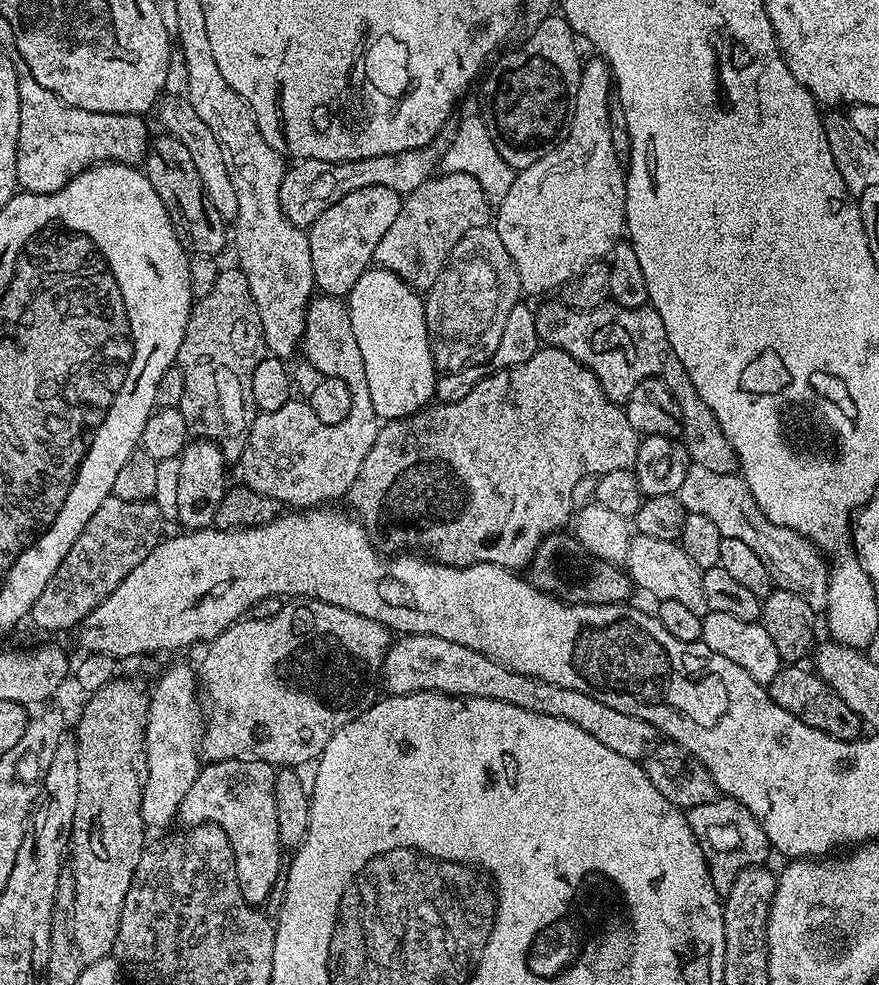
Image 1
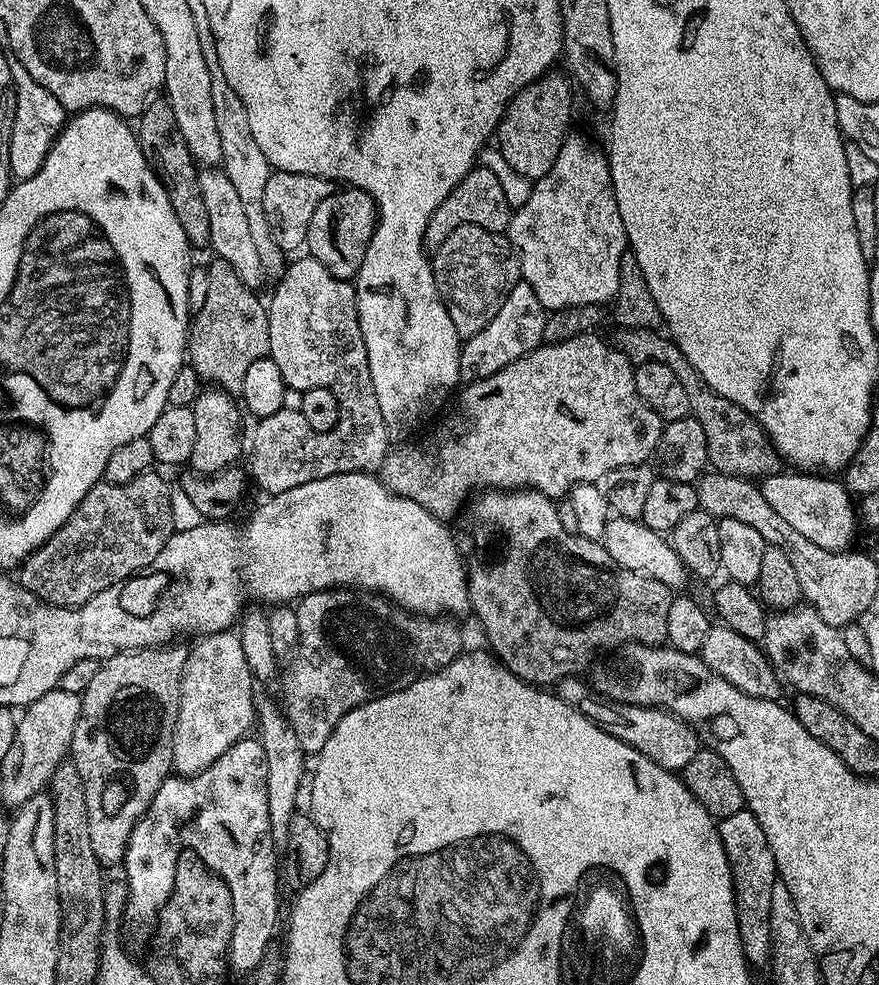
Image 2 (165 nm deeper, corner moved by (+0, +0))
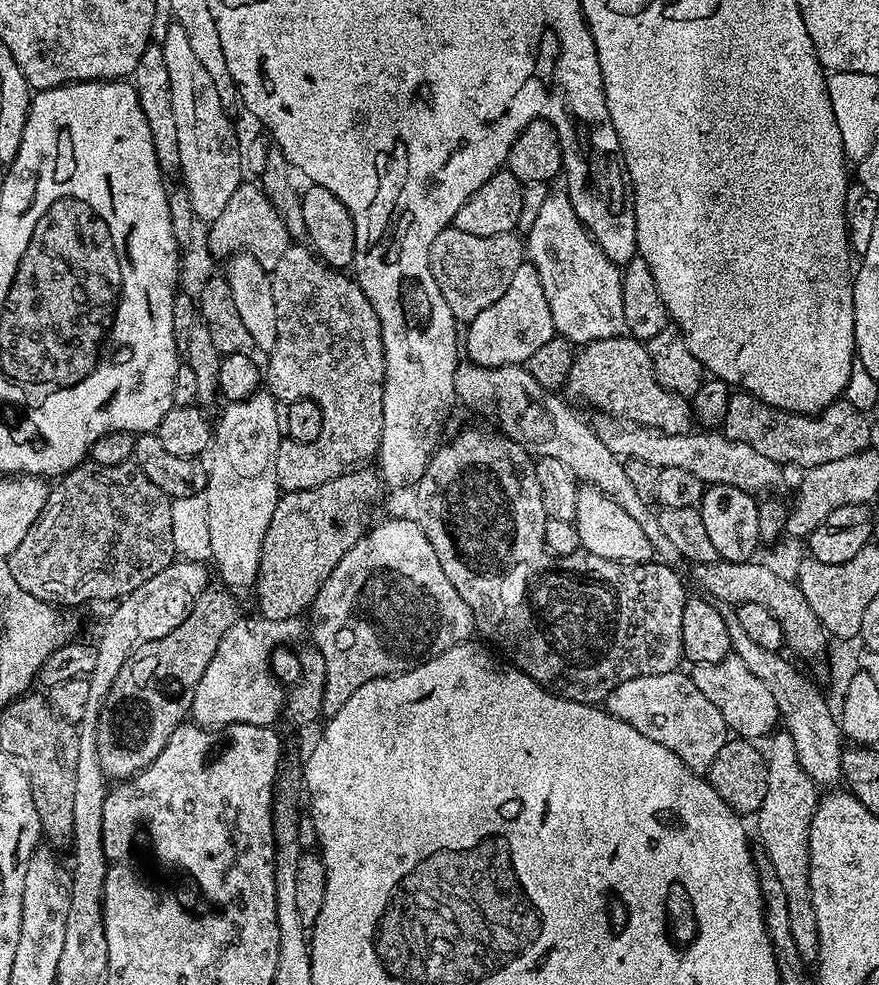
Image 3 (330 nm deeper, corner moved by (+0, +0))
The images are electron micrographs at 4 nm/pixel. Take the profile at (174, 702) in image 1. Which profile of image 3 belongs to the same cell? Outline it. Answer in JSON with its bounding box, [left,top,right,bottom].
[191,618,292,728]

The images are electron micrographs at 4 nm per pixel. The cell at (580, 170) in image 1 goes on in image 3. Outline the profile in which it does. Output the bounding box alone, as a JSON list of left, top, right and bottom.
[526,191,625,346]

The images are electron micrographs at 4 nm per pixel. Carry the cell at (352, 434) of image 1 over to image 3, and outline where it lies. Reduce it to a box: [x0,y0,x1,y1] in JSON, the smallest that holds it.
[265,243,384,492]

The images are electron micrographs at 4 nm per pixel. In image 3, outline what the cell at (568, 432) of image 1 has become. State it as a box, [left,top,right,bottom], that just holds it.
[566,334,694,434]

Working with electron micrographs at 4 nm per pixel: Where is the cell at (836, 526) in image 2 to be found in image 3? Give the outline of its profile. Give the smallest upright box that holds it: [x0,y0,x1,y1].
[598,422,781,494]

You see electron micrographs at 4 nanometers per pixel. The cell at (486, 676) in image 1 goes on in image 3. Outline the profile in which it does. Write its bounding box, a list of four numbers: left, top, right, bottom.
[606,670,730,774]

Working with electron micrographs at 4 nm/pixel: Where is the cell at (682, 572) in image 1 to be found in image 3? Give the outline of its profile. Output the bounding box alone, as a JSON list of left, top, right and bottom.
[574,486,654,564]

